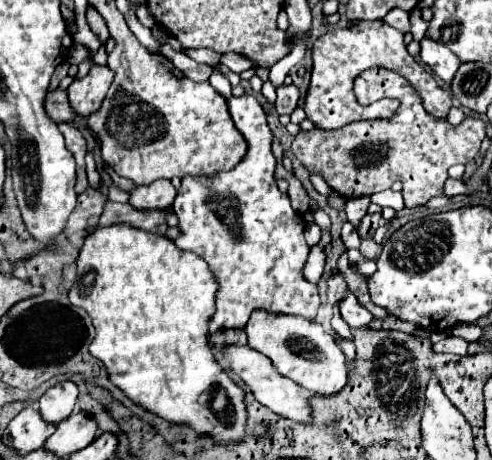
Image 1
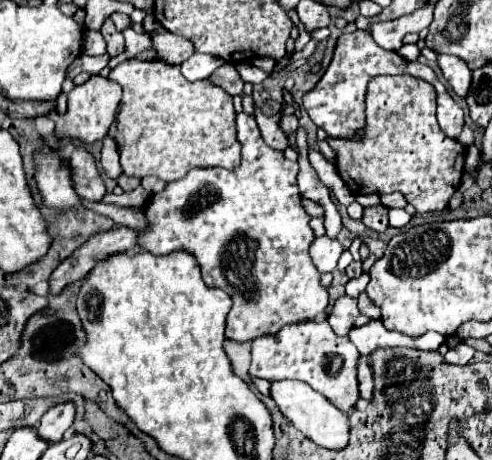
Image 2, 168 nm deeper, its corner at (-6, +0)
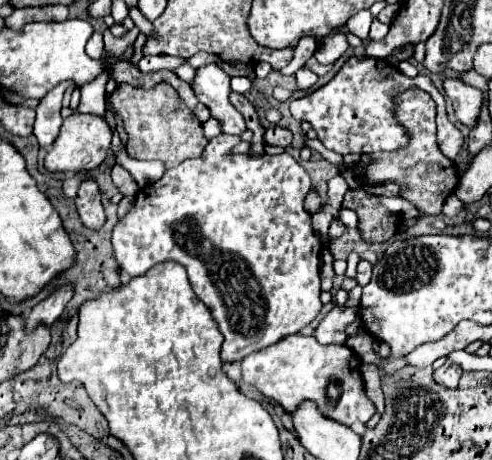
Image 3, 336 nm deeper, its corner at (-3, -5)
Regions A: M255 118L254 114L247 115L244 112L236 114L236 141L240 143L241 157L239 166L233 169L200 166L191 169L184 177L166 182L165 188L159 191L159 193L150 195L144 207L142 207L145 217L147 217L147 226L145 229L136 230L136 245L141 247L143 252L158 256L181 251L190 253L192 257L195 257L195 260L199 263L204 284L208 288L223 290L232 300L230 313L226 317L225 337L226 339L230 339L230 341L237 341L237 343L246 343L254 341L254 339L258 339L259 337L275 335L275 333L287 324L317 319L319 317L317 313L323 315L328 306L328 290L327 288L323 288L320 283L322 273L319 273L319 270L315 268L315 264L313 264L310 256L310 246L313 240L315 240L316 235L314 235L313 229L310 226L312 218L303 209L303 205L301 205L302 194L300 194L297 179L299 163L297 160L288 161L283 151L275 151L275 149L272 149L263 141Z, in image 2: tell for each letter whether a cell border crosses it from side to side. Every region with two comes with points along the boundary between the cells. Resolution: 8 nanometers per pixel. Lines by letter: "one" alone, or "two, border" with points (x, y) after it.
A: one

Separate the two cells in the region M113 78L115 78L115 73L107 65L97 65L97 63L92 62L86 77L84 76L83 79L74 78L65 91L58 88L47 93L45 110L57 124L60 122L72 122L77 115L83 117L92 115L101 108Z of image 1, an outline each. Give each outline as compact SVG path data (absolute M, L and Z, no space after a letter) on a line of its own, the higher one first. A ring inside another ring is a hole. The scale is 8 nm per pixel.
M91 63L87 76L74 78L67 91L69 104L78 115L86 117L101 108L115 73L107 65Z
M59 88L47 93L45 110L57 124L60 122L72 122L78 115L72 105L69 104L67 91Z

